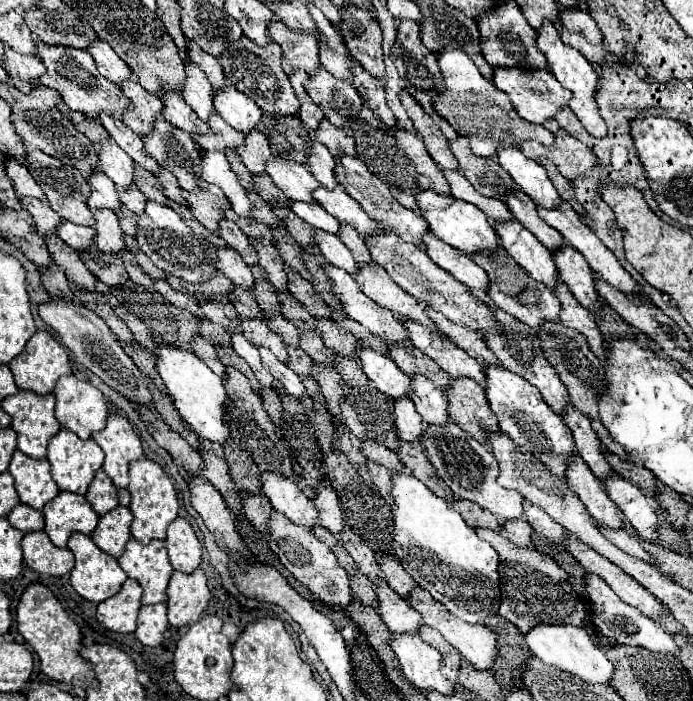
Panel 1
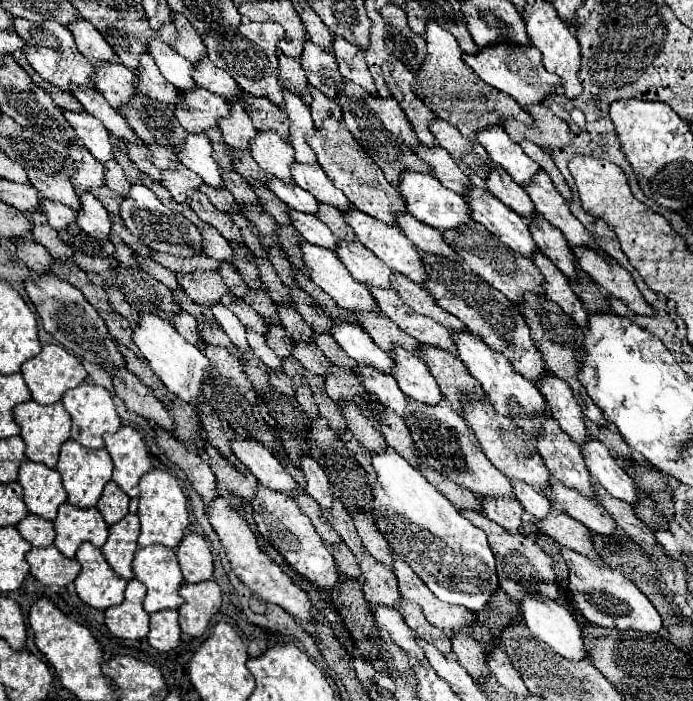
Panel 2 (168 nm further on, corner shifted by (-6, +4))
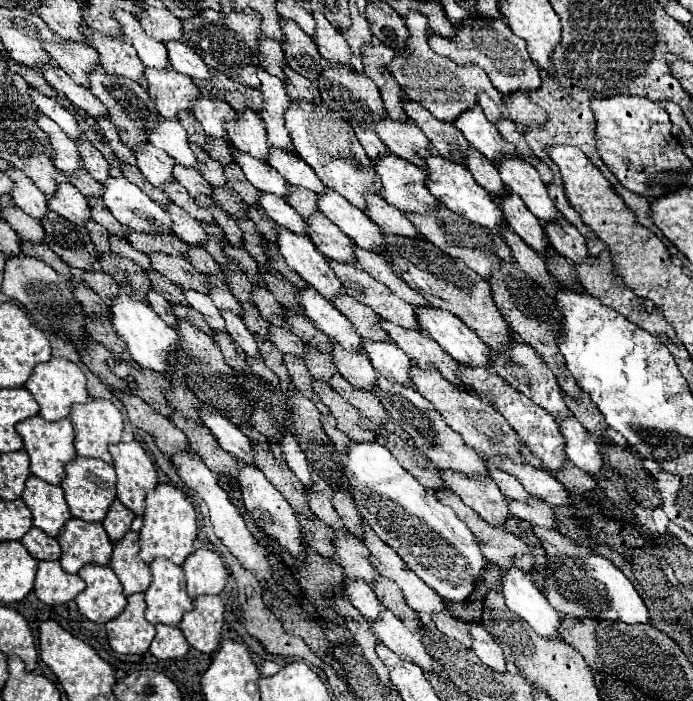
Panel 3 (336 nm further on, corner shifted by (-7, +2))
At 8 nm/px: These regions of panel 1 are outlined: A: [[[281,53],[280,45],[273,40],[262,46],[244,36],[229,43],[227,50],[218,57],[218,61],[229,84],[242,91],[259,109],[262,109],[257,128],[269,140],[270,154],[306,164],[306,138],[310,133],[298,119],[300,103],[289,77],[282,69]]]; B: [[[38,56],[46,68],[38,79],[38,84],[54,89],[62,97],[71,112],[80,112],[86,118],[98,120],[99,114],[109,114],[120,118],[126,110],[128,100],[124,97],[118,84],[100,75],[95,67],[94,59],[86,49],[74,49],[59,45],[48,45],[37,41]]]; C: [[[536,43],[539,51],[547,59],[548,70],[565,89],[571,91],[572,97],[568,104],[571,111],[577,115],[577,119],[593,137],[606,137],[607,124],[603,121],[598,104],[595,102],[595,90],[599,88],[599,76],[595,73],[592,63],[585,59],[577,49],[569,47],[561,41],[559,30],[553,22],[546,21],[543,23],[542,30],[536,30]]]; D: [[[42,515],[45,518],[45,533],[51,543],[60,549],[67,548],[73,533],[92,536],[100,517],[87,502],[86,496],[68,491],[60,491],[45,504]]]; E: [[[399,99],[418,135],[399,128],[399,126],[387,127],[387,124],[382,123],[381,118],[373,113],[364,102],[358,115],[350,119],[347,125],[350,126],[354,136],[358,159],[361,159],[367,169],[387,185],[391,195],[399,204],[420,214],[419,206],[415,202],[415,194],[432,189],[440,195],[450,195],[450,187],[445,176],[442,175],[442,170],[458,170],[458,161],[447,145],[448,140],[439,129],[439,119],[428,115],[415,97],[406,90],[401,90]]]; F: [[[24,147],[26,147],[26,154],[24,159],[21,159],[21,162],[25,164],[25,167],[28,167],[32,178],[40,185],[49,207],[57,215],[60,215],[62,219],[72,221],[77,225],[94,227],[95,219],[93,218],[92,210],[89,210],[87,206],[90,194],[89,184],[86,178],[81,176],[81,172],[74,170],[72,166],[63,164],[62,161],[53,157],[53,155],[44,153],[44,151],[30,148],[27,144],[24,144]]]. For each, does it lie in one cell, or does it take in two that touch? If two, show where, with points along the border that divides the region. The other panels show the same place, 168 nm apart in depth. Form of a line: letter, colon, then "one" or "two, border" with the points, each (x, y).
A: two, border (262, 111), (264, 110), (277, 116), (296, 115)
B: one
C: one
D: one
E: two, border (419, 135), (430, 158), (441, 170)
F: one

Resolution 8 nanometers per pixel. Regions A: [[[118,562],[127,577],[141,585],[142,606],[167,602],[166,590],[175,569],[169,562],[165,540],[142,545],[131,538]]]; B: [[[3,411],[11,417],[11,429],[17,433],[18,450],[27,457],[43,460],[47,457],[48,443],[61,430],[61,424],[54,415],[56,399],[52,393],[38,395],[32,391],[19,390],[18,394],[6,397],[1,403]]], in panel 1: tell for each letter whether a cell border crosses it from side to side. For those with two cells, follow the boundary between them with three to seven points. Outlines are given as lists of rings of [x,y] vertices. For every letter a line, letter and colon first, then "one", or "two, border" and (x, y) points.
A: one
B: one

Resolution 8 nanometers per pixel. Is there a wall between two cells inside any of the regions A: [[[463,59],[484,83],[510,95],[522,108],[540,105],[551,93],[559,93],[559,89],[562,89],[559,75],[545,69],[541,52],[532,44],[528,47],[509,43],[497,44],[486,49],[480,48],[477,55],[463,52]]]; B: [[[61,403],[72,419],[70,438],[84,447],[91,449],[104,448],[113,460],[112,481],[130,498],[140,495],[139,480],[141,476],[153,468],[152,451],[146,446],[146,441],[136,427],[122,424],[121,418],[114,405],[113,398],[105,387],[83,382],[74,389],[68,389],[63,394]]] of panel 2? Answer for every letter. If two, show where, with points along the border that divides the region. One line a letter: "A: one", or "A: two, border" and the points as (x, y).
A: one
B: two, border (121, 423), (115, 431), (106, 433), (102, 437), (104, 447)

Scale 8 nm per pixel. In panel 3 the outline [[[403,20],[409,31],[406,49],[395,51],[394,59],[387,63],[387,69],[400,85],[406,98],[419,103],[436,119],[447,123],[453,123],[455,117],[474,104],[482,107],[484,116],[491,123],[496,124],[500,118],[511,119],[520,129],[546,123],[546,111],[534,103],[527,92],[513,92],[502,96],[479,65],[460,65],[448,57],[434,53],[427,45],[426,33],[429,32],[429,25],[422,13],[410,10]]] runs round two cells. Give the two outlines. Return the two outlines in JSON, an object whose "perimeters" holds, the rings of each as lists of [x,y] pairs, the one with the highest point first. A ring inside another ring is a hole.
{"perimeters":[[[[410,10],[403,20],[409,31],[406,49],[395,51],[394,59],[387,63],[387,69],[400,85],[406,98],[419,103],[436,119],[447,121],[447,123],[453,123],[454,118],[458,117],[462,111],[477,104],[479,93],[488,95],[496,103],[502,103],[503,96],[494,88],[488,75],[479,65],[471,63],[460,65],[430,49],[426,37],[429,25],[422,13]]],[[[513,92],[503,96],[502,103],[496,103],[488,95],[479,93],[477,104],[483,109],[484,116],[491,123],[500,118],[511,119],[518,128],[536,127],[546,123],[547,114],[527,92]]]]}

